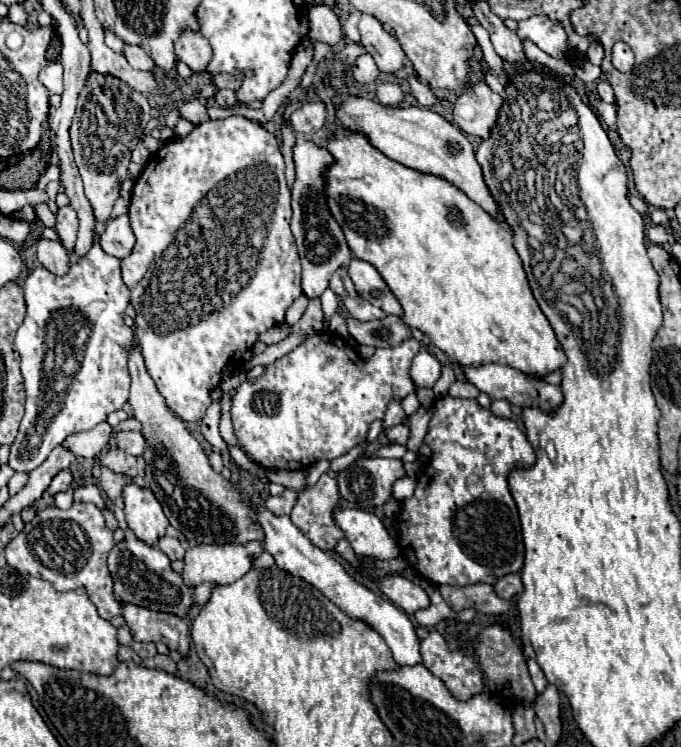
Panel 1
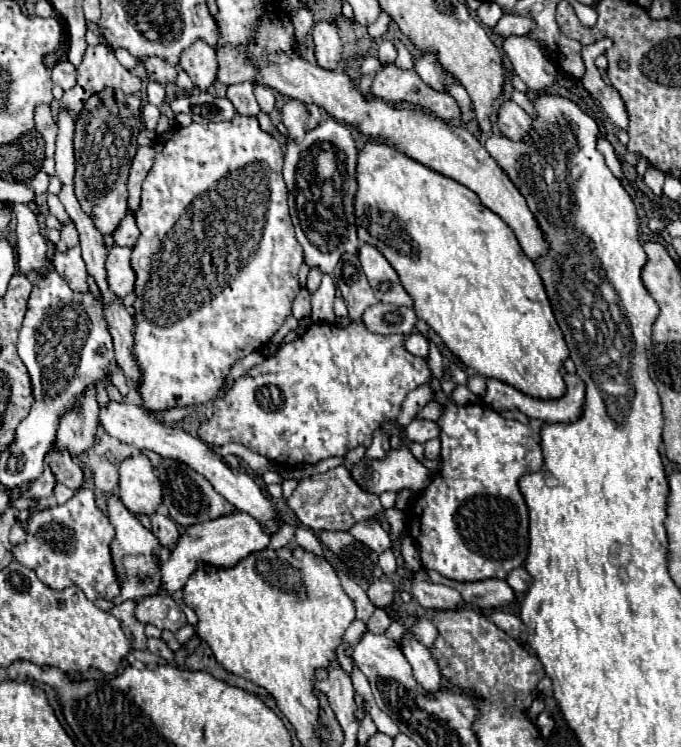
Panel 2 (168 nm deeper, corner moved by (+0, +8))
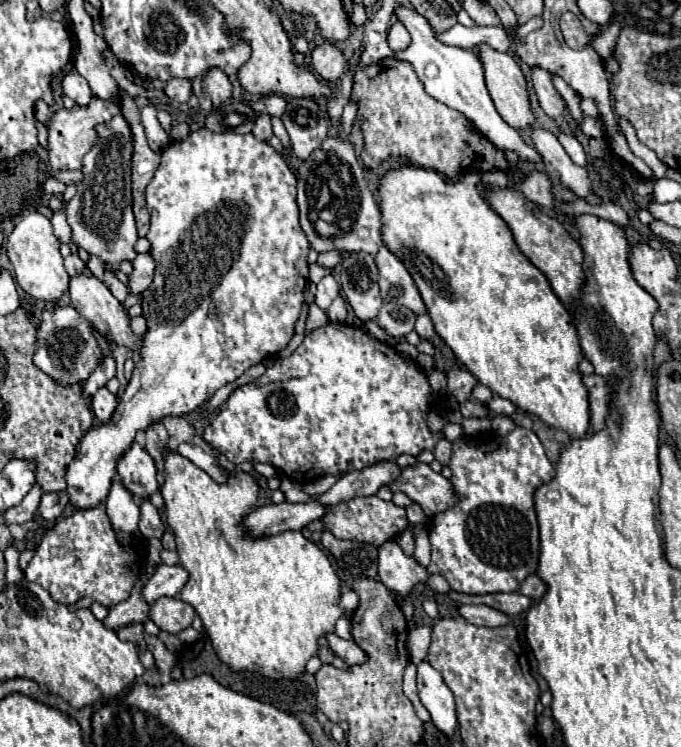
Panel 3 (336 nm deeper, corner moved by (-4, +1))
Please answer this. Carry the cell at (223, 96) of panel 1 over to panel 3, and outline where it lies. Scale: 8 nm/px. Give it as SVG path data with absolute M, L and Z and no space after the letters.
M259 114L255 128L253 128L253 136L257 140L269 140L273 136L273 128L271 128L271 120L267 114Z

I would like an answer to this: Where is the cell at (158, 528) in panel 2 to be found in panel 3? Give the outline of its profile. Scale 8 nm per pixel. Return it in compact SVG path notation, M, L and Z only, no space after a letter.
M145 498L145 500L141 500L141 506L139 506L139 510L141 510L141 520L139 520L139 530L141 530L141 534L145 536L145 538L161 538L163 534L165 534L165 522L161 520L161 514L159 514L159 510Z

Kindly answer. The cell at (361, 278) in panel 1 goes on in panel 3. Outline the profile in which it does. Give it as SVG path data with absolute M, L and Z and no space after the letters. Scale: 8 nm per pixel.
M381 246L381 252L377 252L375 260L379 268L379 286L383 300L403 304L415 314L425 314L427 308L405 264L387 246Z

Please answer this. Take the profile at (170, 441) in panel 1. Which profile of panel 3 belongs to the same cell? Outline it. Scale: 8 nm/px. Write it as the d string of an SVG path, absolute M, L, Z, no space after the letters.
M105 272L105 286L113 292L113 296L117 296L119 302L123 302L127 298L127 286L113 274L113 272Z

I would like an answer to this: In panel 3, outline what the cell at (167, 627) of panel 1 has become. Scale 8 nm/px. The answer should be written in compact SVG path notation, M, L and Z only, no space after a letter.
M161 598L151 606L149 616L161 630L179 634L181 630L191 626L191 622L195 618L195 610L191 604L187 604L179 598Z

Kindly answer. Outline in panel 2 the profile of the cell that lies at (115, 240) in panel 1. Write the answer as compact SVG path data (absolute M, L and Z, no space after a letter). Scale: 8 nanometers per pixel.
M127 211L127 215L121 219L117 229L113 231L113 239L115 239L115 245L125 245L125 247L133 247L137 243L139 229L131 211Z

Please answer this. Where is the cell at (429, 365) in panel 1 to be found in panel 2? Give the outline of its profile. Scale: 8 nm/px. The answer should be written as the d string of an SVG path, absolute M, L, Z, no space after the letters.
M421 333L409 335L409 339L405 343L405 349L409 353L413 353L415 357L421 357L421 359L427 359L429 357L429 343L427 343L427 339Z

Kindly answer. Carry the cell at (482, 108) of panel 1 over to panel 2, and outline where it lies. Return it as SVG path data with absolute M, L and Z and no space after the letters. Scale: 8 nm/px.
M503 99L497 115L499 131L509 139L523 139L529 133L531 117L511 99Z

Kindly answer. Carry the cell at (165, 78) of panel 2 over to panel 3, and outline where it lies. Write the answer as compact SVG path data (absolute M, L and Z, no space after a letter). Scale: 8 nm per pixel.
M169 80L167 82L167 88L165 88L165 94L175 100L175 102L187 102L187 84L189 84L189 98L191 98L191 82L187 80Z

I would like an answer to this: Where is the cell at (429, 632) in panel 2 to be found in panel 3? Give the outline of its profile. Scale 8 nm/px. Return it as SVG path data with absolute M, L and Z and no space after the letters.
M417 626L415 630L409 632L409 654L411 654L411 662L419 664L419 660L423 660L427 656L427 648L429 648L429 640L431 640L431 628L429 626Z

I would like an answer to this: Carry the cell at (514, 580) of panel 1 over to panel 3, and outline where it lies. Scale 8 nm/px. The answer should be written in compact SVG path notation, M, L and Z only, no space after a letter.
M531 574L531 576L527 576L521 582L521 590L519 592L525 594L525 596L529 596L529 598L533 598L533 600L539 600L545 594L545 590L547 590L545 582L537 574Z

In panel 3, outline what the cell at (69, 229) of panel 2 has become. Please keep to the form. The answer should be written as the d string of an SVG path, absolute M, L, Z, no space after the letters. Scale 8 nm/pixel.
M71 254L71 256L65 258L65 268L67 268L69 276L79 276L85 268L85 262L77 254Z

